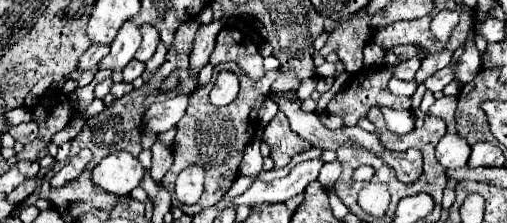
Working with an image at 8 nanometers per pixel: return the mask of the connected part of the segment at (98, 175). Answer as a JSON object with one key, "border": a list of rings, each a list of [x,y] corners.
{"border":[[[128,151],[112,153],[92,169],[94,185],[117,197],[128,195],[138,187],[142,175],[144,167]]]}

